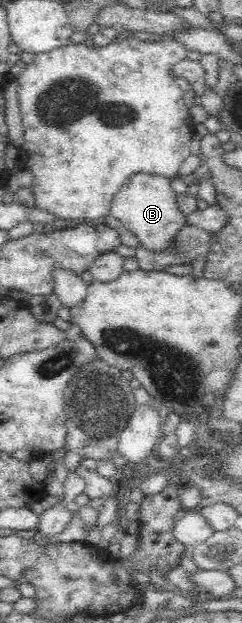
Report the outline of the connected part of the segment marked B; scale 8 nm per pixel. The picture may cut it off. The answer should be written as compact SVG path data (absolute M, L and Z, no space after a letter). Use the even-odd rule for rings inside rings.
M135 174L115 195L110 216L115 217L131 235L139 240L141 247L150 253L174 251L176 236L189 225L187 216L179 211L178 196L171 187L171 180L153 174Z

